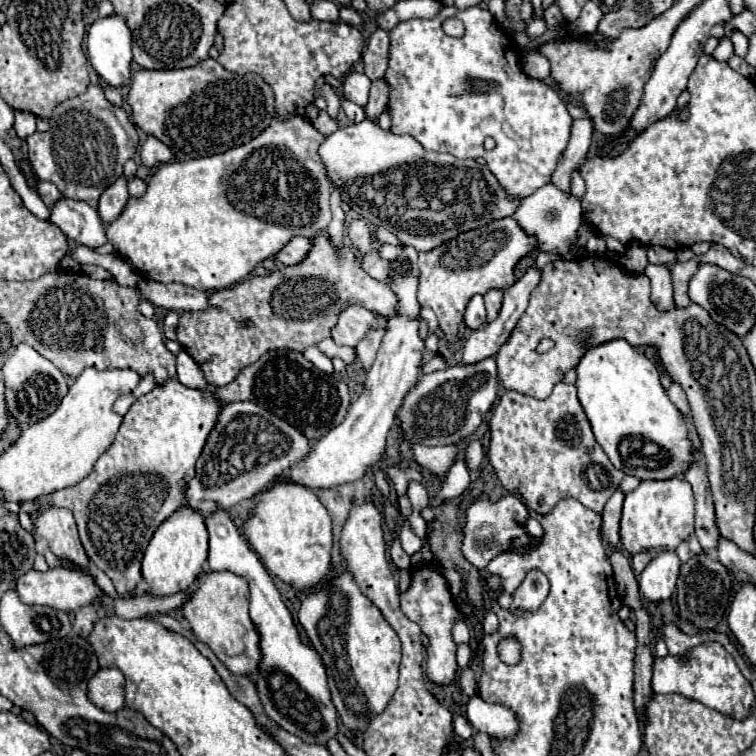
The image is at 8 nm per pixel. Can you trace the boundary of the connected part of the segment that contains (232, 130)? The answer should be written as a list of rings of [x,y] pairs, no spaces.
[[[207,58],[183,70],[137,70],[127,94],[133,122],[165,142],[177,160],[223,154],[259,136],[275,118],[271,86],[259,74],[227,72],[217,60]]]

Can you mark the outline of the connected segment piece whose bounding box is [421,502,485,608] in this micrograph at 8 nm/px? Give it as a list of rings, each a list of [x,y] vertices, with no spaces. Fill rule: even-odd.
[[[443,502],[439,506],[425,506],[421,510],[421,516],[425,518],[427,526],[431,528],[429,538],[427,538],[427,546],[433,550],[433,556],[441,562],[441,566],[449,566],[449,568],[455,568],[457,572],[461,572],[461,576],[467,580],[467,596],[471,598],[471,602],[477,608],[483,608],[485,606],[485,598],[483,598],[485,588],[481,586],[479,570],[469,560],[465,560],[465,556],[461,554],[461,542],[463,542],[463,534],[461,534],[461,514],[463,512],[461,512],[459,504],[453,504],[453,502]]]

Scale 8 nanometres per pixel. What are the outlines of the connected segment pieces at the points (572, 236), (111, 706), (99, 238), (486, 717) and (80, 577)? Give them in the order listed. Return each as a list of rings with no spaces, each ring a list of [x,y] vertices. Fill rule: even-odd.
[[[547,182],[545,186],[541,186],[539,190],[535,190],[529,198],[523,198],[513,214],[513,218],[517,218],[517,224],[521,226],[521,230],[525,230],[525,234],[533,234],[533,238],[537,238],[537,250],[539,252],[549,252],[549,254],[559,254],[565,260],[575,260],[575,258],[583,258],[585,250],[577,244],[577,232],[579,226],[583,222],[581,218],[581,202],[569,192],[565,194],[563,190],[557,190],[557,186],[553,186],[553,182]]]
[[[99,668],[89,680],[89,700],[105,712],[117,712],[125,706],[125,678],[117,668]]]
[[[59,198],[51,206],[49,222],[59,226],[59,230],[75,244],[83,244],[89,248],[101,246],[107,242],[103,222],[95,208],[87,202],[77,202],[75,198]]]
[[[479,696],[467,702],[467,718],[475,730],[495,738],[511,738],[517,732],[515,714],[509,708],[487,704]]]
[[[59,566],[47,572],[37,572],[37,570],[29,570],[25,576],[21,576],[17,580],[17,594],[25,604],[41,604],[41,606],[49,606],[55,610],[77,610],[85,604],[93,604],[95,600],[101,598],[103,590],[99,588],[99,584],[95,582],[95,578],[81,568],[71,568],[71,566]]]

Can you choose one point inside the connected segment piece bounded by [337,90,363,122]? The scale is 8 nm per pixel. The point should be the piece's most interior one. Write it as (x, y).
(355, 113)

